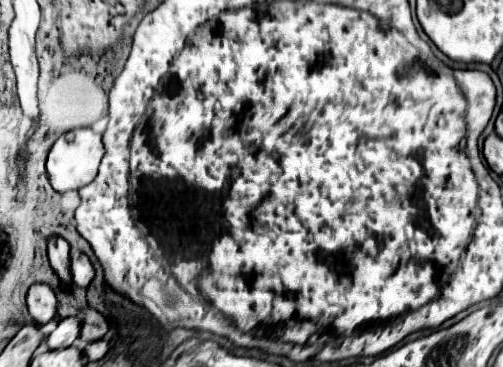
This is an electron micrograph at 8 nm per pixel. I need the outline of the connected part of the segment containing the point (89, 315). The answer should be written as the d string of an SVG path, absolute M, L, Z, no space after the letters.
M85 306L81 312L81 334L77 338L77 348L83 348L87 342L99 340L107 332L107 320L91 306Z

